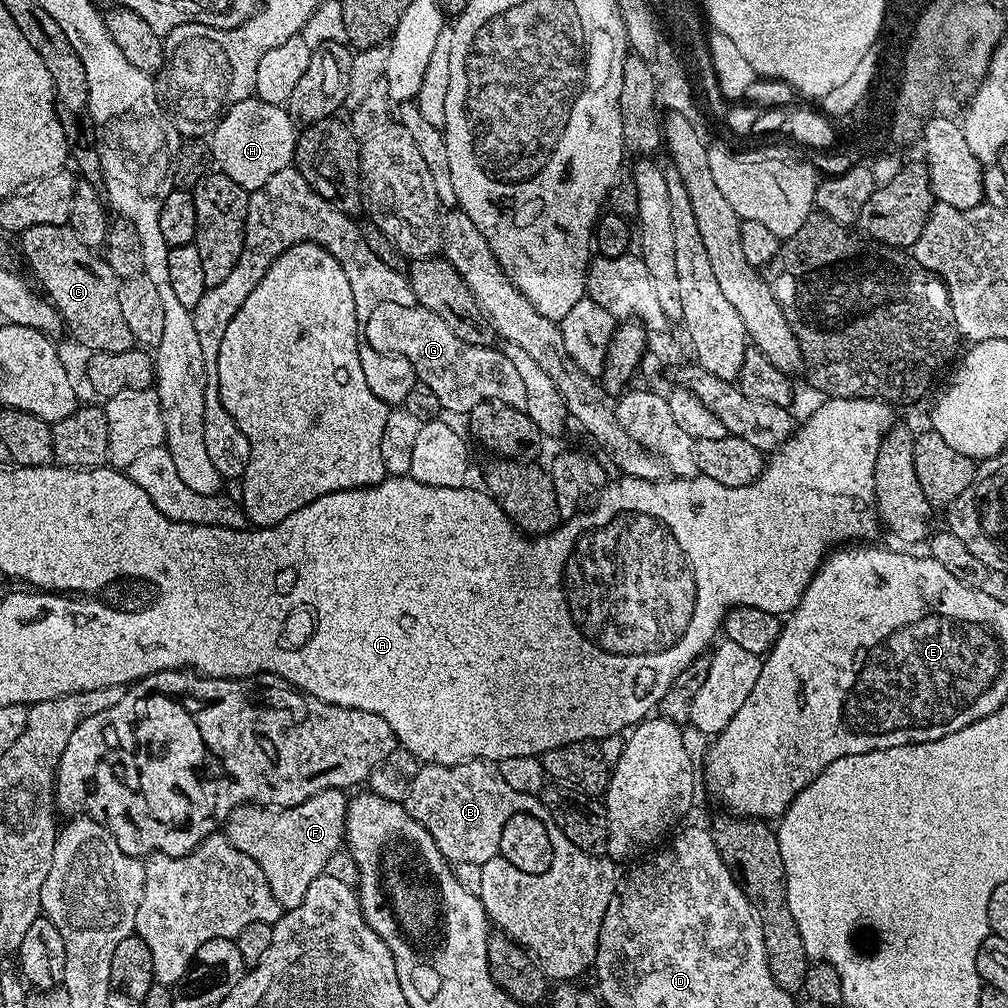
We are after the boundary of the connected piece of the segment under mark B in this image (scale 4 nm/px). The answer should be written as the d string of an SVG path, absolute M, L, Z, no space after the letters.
M467 760L454 766L421 763L414 782L410 782L406 807L414 819L419 820L422 827L432 835L434 842L438 842L438 850L442 850L442 854L453 865L476 863L484 866L488 859L499 857L502 826L506 826L514 814L530 814L545 822L551 821L554 816L553 809L539 795L522 794L506 786L506 778L502 778L499 767L491 760Z

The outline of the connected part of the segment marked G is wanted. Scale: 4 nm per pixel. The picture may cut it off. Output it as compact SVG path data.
M382 302L363 321L362 336L367 347L369 344L374 351L385 352L385 357L408 360L414 366L417 381L434 390L445 413L468 414L472 407L487 400L521 409L526 406L525 384L499 347L484 348L483 343L463 341L438 314L426 308Z

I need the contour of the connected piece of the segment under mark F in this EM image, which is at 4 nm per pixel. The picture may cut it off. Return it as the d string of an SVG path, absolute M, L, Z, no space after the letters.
M331 788L322 794L314 794L306 802L293 808L278 808L271 806L244 806L233 811L226 821L228 841L242 854L250 854L258 866L266 874L266 882L270 882L270 890L274 890L274 898L278 898L281 909L287 910L302 906L306 892L310 890L310 882L314 878L325 875L324 867L330 862L332 855L341 851L344 844L344 823L348 813L349 797L339 788Z

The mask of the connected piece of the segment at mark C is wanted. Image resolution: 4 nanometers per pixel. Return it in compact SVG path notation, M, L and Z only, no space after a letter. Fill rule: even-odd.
M69 223L30 226L25 232L19 233L18 248L23 259L24 256L28 259L28 264L36 275L35 283L42 289L43 295L55 305L60 312L66 332L68 328L69 334L78 343L85 344L92 352L125 352L133 348L134 341L130 334L130 326L126 326L126 318L122 318L122 305L118 303L120 280L117 279L105 257L97 249L82 242Z

